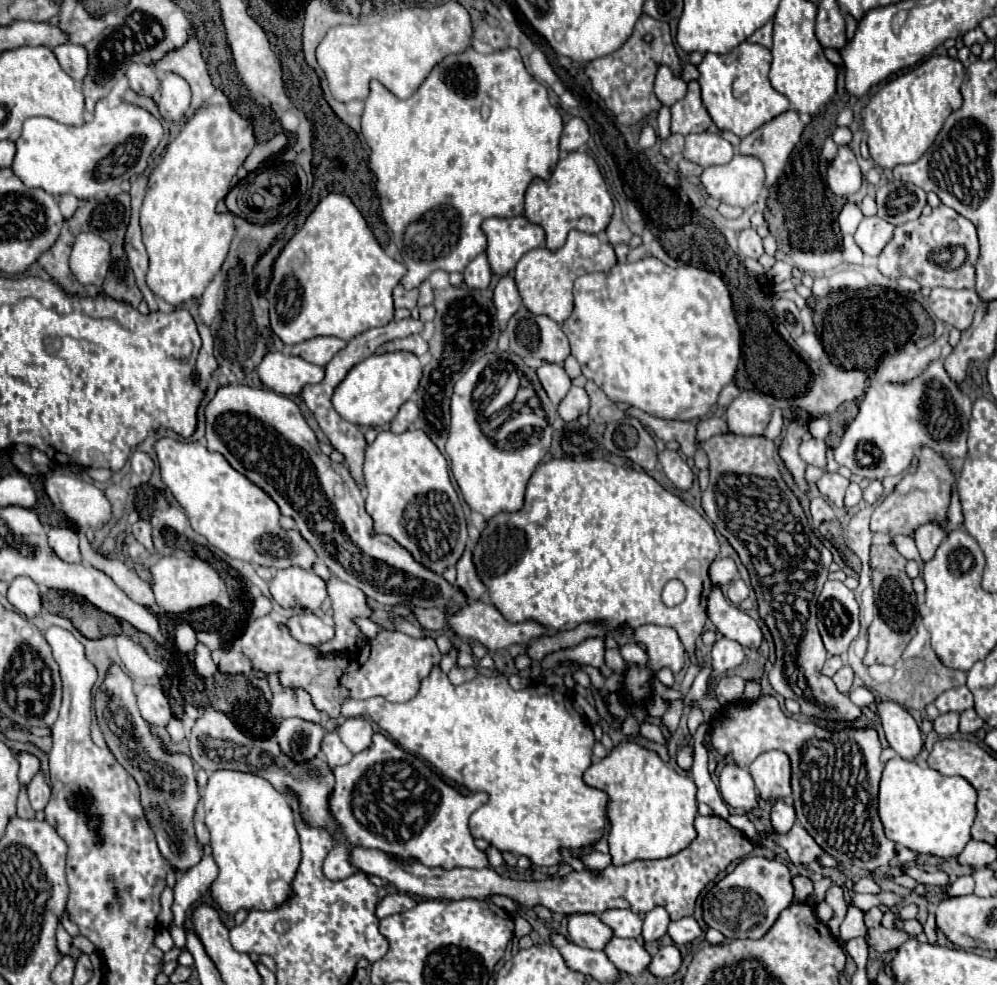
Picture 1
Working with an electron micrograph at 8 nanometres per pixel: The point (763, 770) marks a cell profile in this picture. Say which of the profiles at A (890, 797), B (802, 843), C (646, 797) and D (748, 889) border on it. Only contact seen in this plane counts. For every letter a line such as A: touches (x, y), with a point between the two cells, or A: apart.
A: apart
B: apart
C: apart
D: apart

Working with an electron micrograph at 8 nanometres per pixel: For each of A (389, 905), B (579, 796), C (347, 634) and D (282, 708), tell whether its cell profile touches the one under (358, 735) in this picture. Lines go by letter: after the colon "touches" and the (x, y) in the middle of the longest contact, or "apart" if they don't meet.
A: apart
B: touches (358, 716)
C: apart
D: apart

